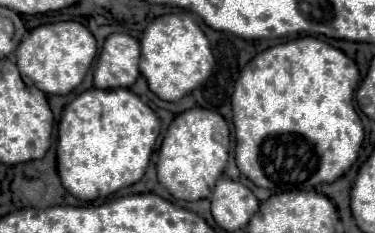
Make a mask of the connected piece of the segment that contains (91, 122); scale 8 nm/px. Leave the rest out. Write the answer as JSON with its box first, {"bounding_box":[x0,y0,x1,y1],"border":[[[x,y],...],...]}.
{"bounding_box":[58,89,160,202],"border":[[[88,89],[80,93],[72,103],[64,107],[64,115],[58,125],[58,175],[62,185],[83,201],[93,202],[105,199],[122,187],[134,185],[146,171],[150,163],[150,155],[154,151],[154,143],[160,133],[160,119],[156,113],[140,101],[136,93],[130,89]]]}

